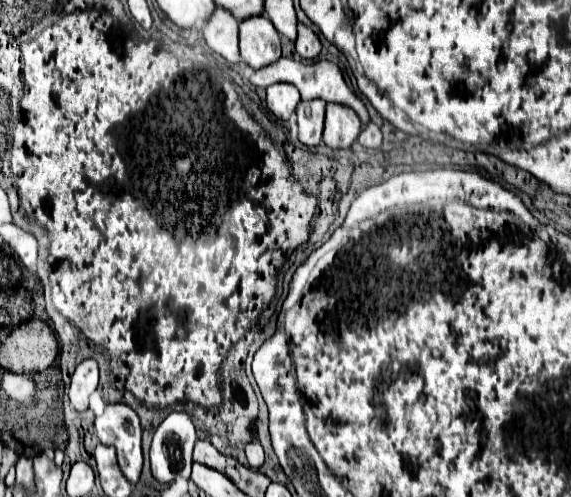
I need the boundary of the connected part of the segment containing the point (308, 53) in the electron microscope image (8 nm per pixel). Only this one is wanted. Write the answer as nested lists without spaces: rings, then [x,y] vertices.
[[[298,25],[298,39],[296,39],[296,51],[302,59],[316,59],[322,51],[322,43],[316,37],[316,33],[306,27],[306,25]]]

